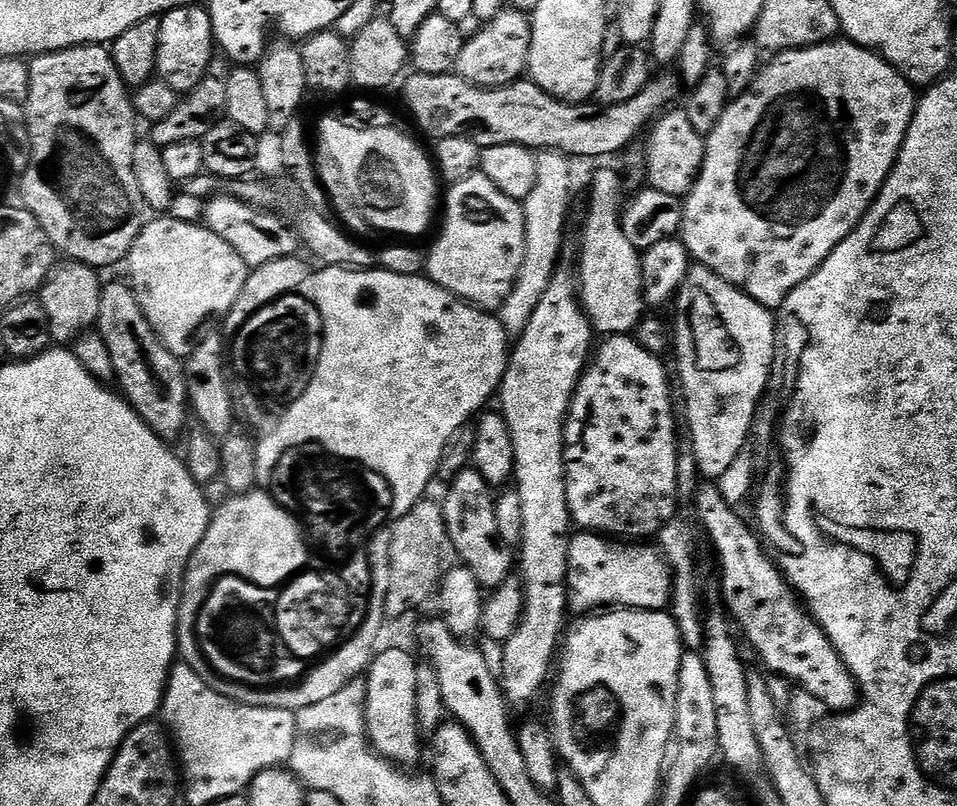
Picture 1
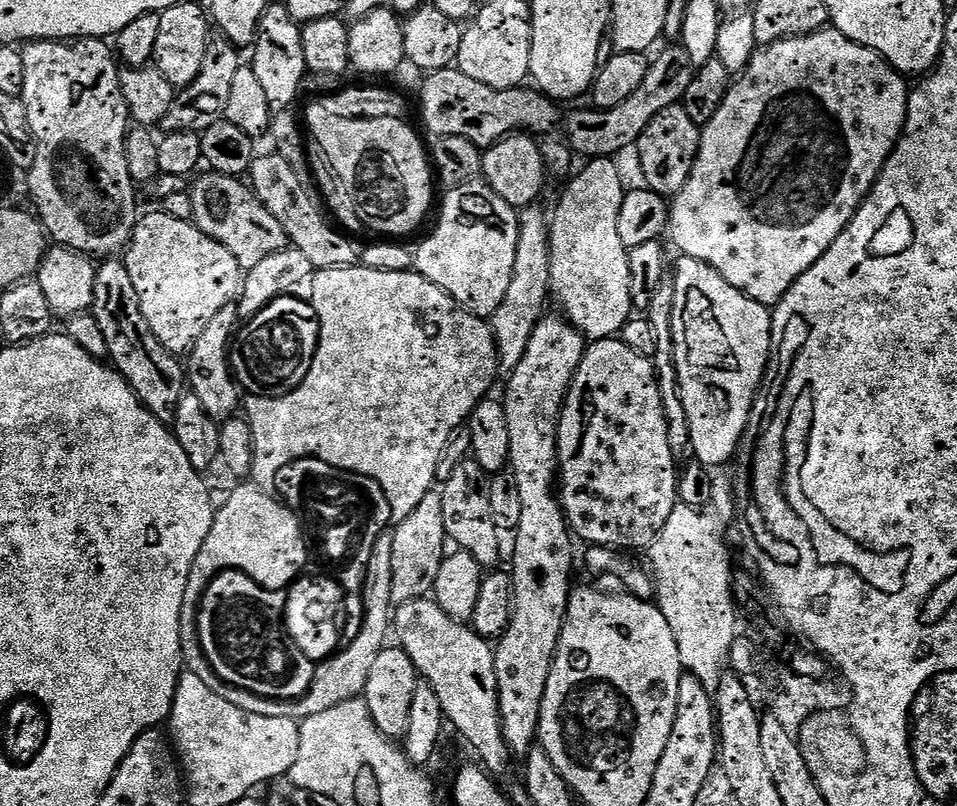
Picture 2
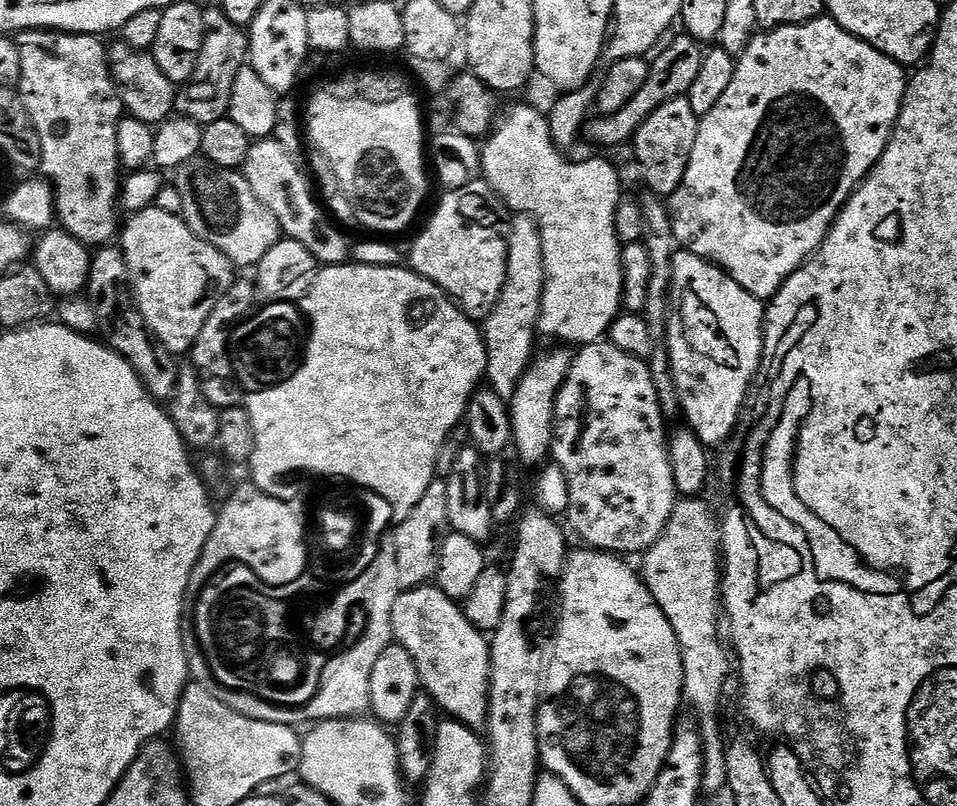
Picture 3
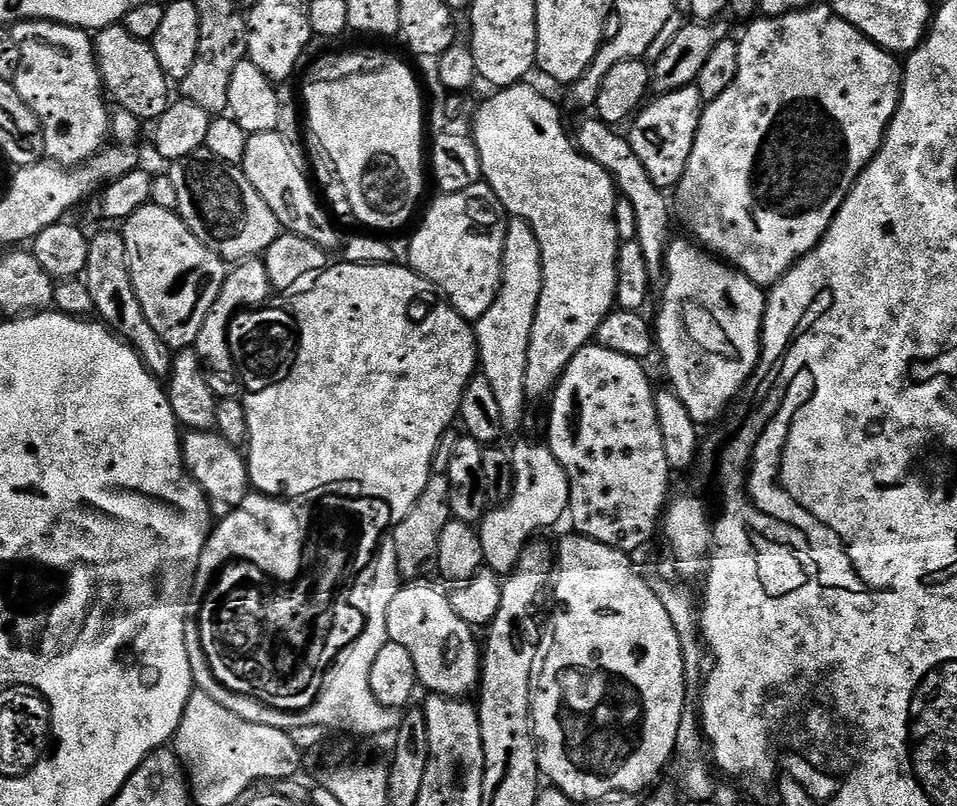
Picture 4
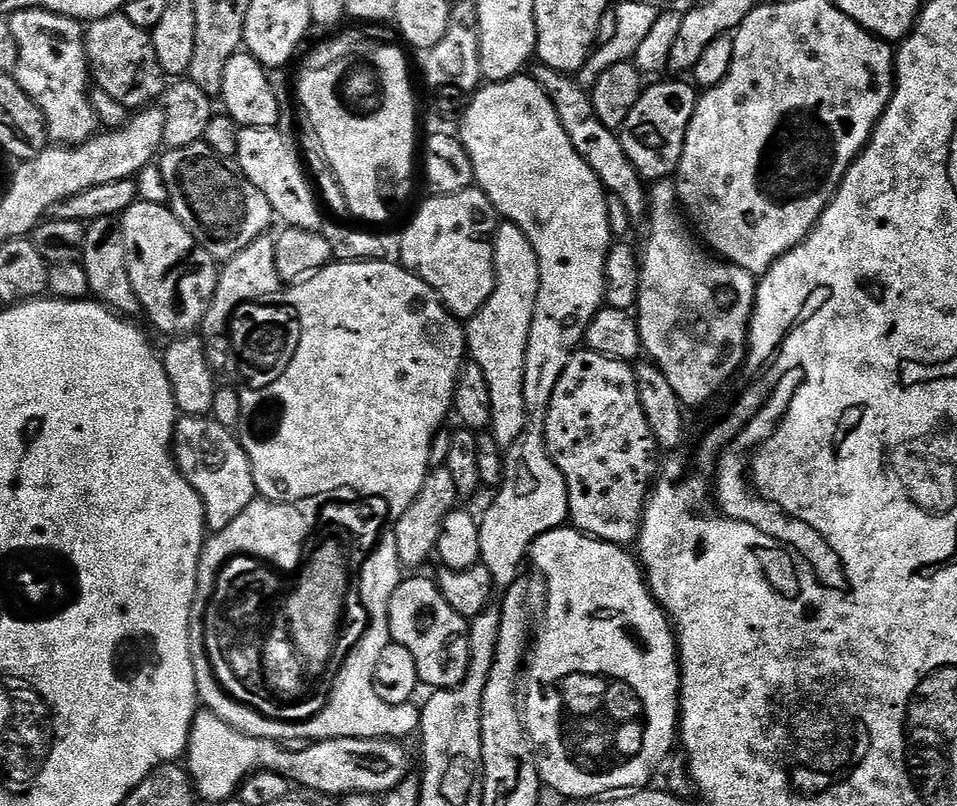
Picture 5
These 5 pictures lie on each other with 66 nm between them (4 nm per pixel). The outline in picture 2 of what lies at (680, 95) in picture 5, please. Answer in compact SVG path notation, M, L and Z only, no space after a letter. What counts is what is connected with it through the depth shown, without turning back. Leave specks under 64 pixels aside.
M683 103L662 110L662 114L658 114L658 118L654 118L650 126L646 126L638 151L640 151L640 172L645 180L643 183L651 191L665 198L674 198L682 190L682 186L686 186L700 149L701 131L701 125L692 121L690 114L686 114Z

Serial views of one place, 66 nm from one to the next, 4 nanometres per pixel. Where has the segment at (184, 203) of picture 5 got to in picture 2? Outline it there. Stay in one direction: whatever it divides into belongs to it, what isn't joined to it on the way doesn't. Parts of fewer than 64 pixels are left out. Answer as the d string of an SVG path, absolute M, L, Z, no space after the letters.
M211 170L205 173L205 176L197 175L190 184L194 206L191 223L202 230L202 234L226 246L226 250L238 258L241 268L245 270L258 266L258 262L270 258L270 254L278 254L283 248L289 247L288 235L286 230L282 230L282 222L278 222L278 218L274 218L274 214L262 206L256 193L243 179Z

